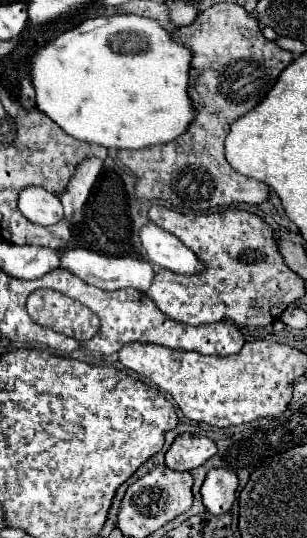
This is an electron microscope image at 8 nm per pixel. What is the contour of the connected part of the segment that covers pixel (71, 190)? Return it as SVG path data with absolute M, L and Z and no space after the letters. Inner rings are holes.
M87 159L83 161L73 179L69 181L67 189L61 193L61 203L67 211L67 221L69 225L79 225L85 219L85 203L91 195L91 189L99 177L99 173L103 171L103 163L99 159Z

